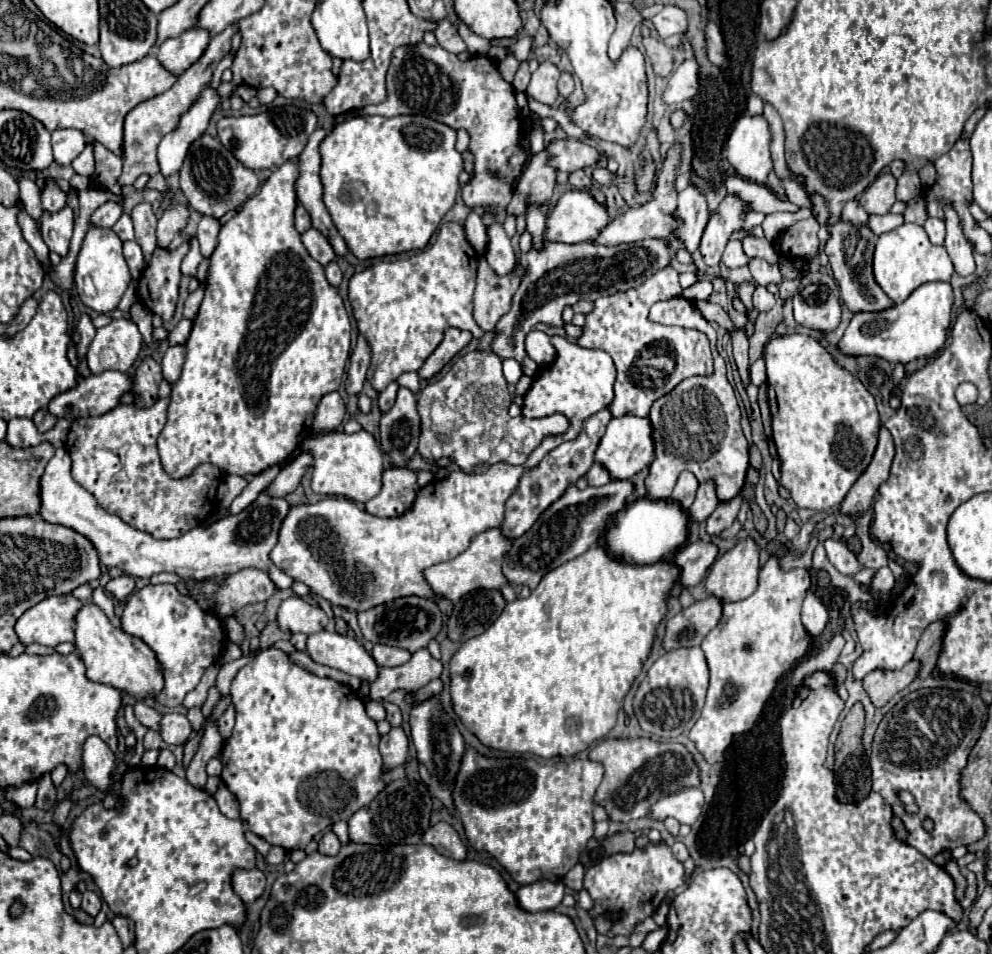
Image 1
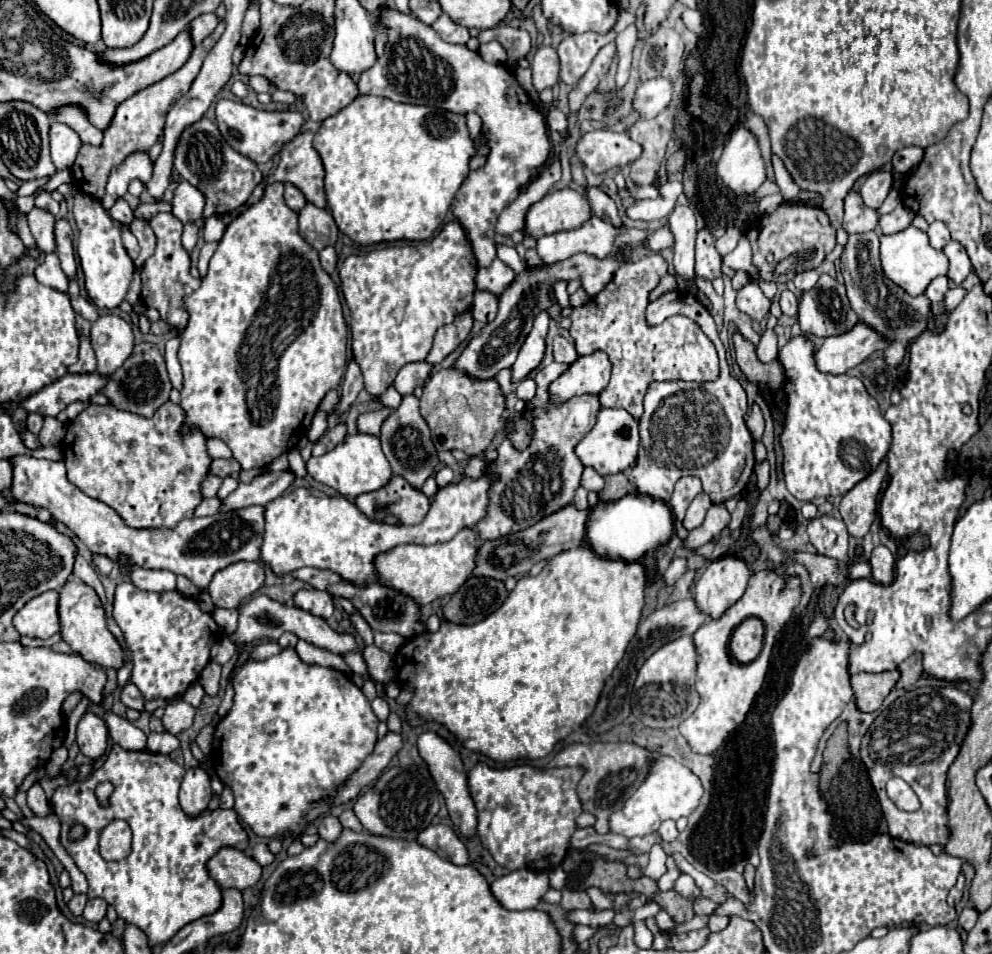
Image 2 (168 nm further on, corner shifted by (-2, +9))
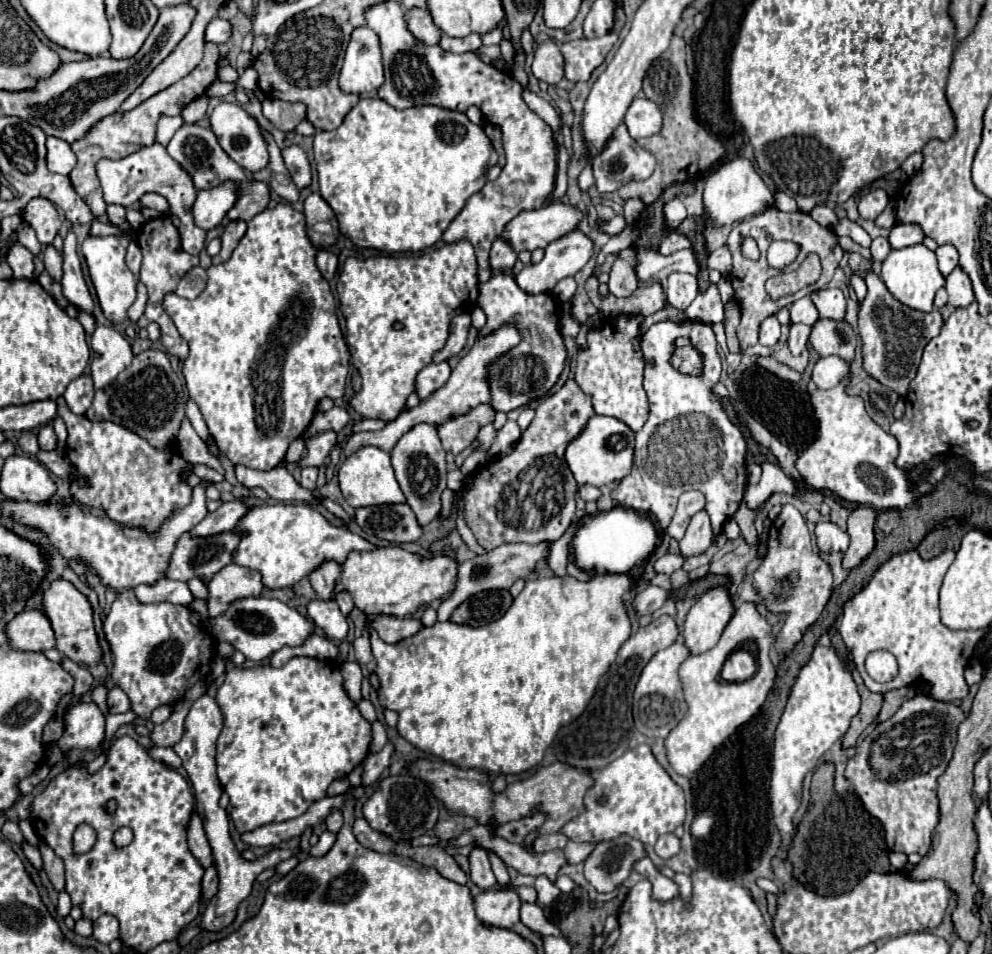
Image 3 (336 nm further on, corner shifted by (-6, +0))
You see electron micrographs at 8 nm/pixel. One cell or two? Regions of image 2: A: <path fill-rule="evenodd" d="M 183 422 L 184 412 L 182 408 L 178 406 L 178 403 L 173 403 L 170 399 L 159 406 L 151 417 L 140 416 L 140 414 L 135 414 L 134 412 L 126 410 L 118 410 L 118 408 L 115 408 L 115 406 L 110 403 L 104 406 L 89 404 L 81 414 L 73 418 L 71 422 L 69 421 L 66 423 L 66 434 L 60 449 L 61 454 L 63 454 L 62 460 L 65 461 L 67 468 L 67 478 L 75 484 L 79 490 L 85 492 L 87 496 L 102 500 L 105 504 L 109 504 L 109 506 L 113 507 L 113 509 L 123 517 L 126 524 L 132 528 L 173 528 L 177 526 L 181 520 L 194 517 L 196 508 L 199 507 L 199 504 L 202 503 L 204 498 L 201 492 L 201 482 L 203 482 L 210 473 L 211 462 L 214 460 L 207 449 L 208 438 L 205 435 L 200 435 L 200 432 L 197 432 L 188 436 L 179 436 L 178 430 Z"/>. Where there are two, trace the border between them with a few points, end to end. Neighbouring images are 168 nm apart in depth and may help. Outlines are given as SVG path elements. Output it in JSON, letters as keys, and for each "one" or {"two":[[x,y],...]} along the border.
{"A":"one"}

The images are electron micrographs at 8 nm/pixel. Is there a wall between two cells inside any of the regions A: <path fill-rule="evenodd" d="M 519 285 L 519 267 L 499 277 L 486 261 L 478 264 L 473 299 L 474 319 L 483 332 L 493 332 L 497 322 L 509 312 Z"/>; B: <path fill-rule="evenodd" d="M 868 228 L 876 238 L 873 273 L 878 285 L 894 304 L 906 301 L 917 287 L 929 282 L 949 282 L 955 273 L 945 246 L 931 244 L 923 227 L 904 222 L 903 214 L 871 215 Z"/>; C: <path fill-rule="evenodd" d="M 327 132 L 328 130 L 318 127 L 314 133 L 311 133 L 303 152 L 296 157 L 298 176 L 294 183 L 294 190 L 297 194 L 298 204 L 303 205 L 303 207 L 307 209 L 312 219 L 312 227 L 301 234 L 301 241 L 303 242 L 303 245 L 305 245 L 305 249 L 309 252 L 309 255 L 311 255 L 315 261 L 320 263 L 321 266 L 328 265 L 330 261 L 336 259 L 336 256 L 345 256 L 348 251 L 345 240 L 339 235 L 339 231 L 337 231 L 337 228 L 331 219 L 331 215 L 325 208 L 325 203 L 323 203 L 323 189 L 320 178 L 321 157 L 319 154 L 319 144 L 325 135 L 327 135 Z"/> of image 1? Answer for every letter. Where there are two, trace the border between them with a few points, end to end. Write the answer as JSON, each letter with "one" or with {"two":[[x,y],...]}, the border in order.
{"A":"one","B":{"two":[[904,222],[890,230],[877,237]]},"C":{"two":[[312,226],[326,238],[336,255]]}}

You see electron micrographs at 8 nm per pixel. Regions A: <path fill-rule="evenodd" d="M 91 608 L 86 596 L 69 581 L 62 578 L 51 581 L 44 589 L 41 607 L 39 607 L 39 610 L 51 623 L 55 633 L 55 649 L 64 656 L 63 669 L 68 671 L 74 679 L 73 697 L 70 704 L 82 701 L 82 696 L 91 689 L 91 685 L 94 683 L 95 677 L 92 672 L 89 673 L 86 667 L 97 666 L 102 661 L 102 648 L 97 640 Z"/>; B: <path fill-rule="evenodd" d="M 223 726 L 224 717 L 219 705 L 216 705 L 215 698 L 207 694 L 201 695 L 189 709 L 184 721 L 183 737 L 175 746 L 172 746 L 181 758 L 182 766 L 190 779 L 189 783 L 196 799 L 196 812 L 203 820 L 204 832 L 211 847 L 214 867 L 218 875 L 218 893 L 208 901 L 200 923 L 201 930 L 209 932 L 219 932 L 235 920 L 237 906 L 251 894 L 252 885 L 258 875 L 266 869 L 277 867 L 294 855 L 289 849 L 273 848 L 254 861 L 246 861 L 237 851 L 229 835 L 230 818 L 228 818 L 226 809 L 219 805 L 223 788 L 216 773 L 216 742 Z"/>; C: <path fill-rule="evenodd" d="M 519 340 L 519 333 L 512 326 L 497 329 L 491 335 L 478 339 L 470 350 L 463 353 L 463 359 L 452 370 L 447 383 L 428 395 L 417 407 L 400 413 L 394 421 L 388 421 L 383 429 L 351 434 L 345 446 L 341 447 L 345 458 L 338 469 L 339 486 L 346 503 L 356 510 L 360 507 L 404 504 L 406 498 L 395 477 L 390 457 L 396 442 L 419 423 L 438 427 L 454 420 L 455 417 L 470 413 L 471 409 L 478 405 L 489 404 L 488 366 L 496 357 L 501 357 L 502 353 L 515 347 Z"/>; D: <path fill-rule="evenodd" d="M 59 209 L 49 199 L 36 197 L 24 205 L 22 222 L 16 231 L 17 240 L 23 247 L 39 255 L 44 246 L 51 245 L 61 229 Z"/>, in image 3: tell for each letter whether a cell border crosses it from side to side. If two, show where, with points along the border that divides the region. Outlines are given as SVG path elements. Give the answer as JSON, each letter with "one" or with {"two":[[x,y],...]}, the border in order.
{"A":{"two":[[64,658],[68,657],[86,666]]},"B":"one","C":{"two":[[389,452],[374,445],[366,445],[361,446],[345,457]]},"D":{"two":[[22,221],[24,220],[30,226],[34,235],[43,246]]}}

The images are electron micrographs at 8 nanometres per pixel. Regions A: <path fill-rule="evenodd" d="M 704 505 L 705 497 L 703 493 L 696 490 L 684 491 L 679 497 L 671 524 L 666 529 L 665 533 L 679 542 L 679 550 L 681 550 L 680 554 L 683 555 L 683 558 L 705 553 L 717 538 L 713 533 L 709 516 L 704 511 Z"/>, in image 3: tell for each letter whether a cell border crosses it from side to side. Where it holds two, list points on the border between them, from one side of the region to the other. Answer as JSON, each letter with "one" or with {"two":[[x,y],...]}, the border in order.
{"A":{"two":[[703,510],[699,510],[690,519],[679,541]]}}

